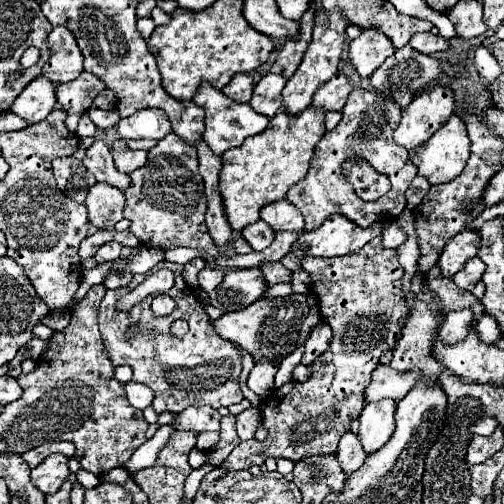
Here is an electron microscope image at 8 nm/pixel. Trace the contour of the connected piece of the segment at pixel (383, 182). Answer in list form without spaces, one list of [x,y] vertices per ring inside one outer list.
[[[348,160],[344,164],[344,174],[354,186],[354,192],[362,200],[378,200],[390,190],[390,180],[384,174],[378,174],[368,162]]]

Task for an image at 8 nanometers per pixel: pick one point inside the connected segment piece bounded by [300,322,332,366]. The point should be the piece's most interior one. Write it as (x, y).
(318, 342)

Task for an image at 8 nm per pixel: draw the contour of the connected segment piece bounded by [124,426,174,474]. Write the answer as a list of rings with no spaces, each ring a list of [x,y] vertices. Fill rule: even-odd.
[[[162,426],[162,428],[154,434],[154,438],[146,440],[146,442],[130,456],[130,460],[124,464],[124,470],[128,470],[128,472],[132,474],[132,472],[138,472],[138,470],[142,470],[142,468],[152,466],[152,464],[156,462],[156,458],[158,458],[158,450],[164,446],[164,442],[170,438],[172,432],[174,432],[172,426]]]

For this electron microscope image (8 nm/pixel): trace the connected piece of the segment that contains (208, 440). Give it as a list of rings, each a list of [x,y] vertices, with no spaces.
[[[204,432],[204,434],[198,434],[198,444],[196,444],[196,448],[202,450],[202,452],[206,452],[206,450],[214,448],[214,444],[218,442],[218,438],[220,438],[218,432]]]

